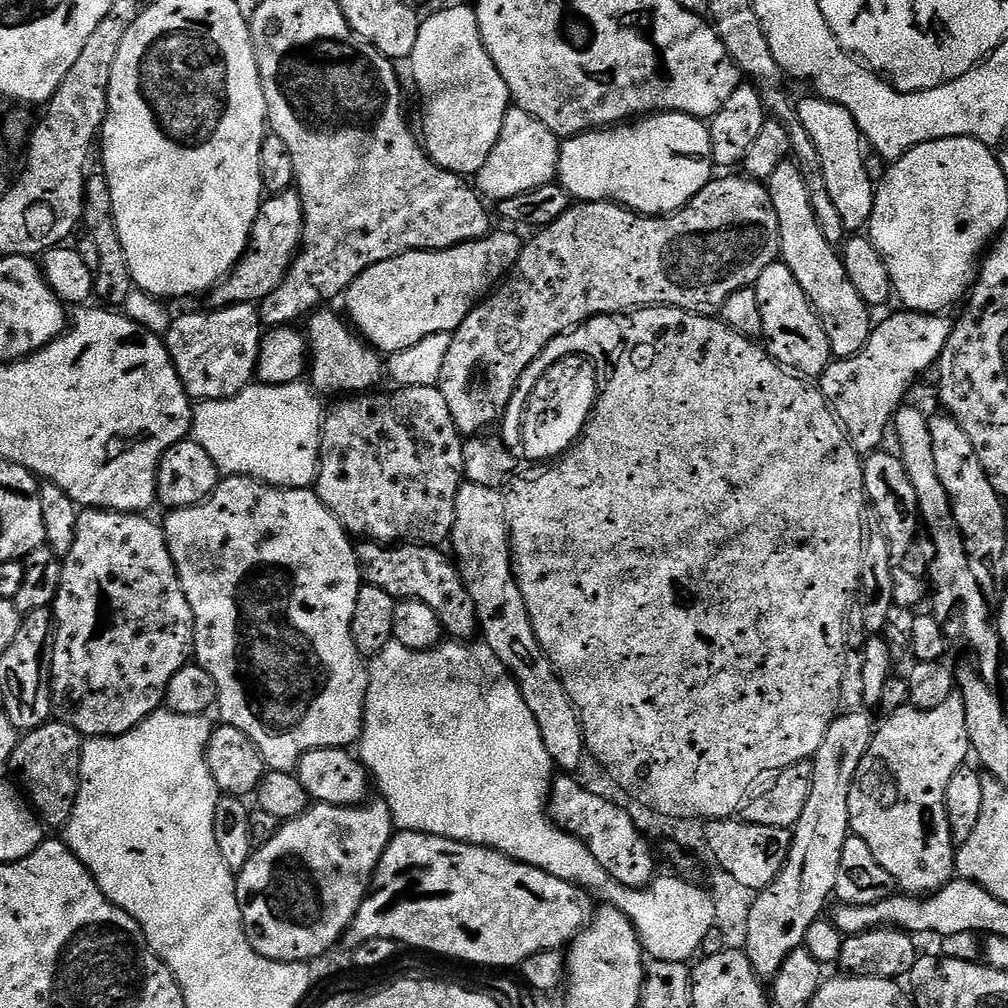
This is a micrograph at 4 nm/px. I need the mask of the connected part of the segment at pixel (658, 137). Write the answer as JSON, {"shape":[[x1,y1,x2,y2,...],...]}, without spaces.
{"shape":[[661,112,635,122,584,132,565,139,560,145,558,183,576,202,609,200,612,204,621,204,623,208,639,212,641,216,669,216,691,202,694,194,698,194,698,190,702,190,713,178,708,124,703,119,681,112]]}

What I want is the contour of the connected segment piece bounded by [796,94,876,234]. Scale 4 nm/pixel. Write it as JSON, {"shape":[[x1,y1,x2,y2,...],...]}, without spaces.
{"shape":[[808,94,804,101,799,101,796,104,796,113,802,126,806,126,806,134,810,134,810,138,814,138,814,146,818,146,826,188,842,218,845,233,863,233,874,210,876,184,868,173,868,160,864,156,866,144,854,122,854,114,850,114,846,106,838,106,838,102,823,100,815,94]]}

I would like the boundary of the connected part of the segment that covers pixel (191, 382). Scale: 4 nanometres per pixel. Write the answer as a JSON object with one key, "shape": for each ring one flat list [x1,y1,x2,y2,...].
{"shape":[[235,304,208,312,177,315,166,333,168,353,193,401,229,400,253,383,260,357,262,325,257,305]]}

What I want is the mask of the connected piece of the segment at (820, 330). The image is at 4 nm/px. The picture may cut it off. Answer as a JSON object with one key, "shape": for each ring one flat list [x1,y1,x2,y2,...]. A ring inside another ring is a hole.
{"shape":[[777,262,762,270,754,287,758,294,758,310,762,310,762,340,768,355,781,368,791,370,801,377,820,377,834,359,830,350,830,338,826,338,826,330,818,314,812,309,812,303,808,301,806,294,802,294,798,278,790,274,783,262]]}

